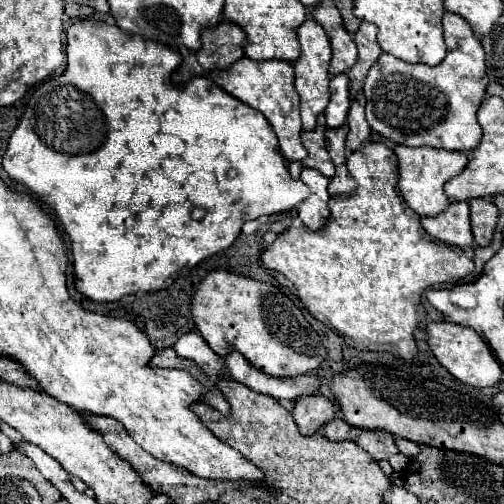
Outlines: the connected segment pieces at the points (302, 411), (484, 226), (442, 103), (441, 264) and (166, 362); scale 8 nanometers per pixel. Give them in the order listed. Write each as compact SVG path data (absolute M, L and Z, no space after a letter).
M313 393L309 397L295 399L293 407L291 407L291 415L293 415L299 431L303 435L311 435L321 425L325 425L327 421L331 421L335 417L335 409L327 397Z
M473 199L469 201L469 207L471 207L471 231L475 243L479 247L485 247L493 239L499 211L491 199Z
M447 11L443 29L447 57L435 67L411 65L391 53L383 53L377 59L363 87L367 119L375 133L397 145L471 153L483 137L477 111L487 89L485 51L463 17Z
M365 143L361 151L349 155L347 169L355 177L357 189L349 195L337 195L329 199L329 223L319 231L305 227L291 227L283 231L261 255L261 261L265 269L274 273L271 276L282 290L288 284L291 285L291 293L305 301L309 313L343 335L347 345L361 351L393 351L405 361L411 361L417 357L413 331L427 315L421 303L423 291L437 283L455 283L467 277L473 273L473 261L465 255L463 249L435 241L425 233L419 215L405 205L401 193L397 191L397 155L385 143Z
M163 349L155 353L149 361L149 367L165 367L165 369L189 369L193 363L189 359L181 359L175 355L173 349Z

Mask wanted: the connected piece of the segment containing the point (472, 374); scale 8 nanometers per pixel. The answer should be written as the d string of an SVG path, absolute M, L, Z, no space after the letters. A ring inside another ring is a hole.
M441 321L441 323L429 323L427 335L429 335L429 347L431 347L433 355L437 357L437 361L461 383L471 385L471 387L493 387L501 381L503 367L495 359L493 351L477 335L477 331L463 327L463 325L453 325L453 323Z

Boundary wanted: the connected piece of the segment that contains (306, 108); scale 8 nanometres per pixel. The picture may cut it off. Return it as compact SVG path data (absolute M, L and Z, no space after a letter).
M305 19L305 23L297 31L299 43L301 43L301 55L293 63L295 69L295 89L301 97L301 121L303 121L303 131L313 131L315 129L315 119L319 113L325 111L329 105L329 63L331 63L331 41L325 33L325 29L313 21Z

